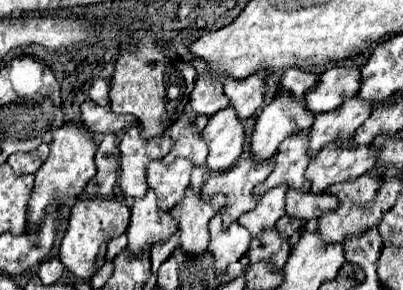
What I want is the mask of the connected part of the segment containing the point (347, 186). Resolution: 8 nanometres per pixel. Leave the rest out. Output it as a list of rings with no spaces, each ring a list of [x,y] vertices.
[[[369,172],[355,178],[355,180],[345,180],[329,186],[329,192],[333,192],[337,198],[351,196],[351,200],[359,200],[359,204],[369,204],[379,190],[379,178],[371,176]]]

